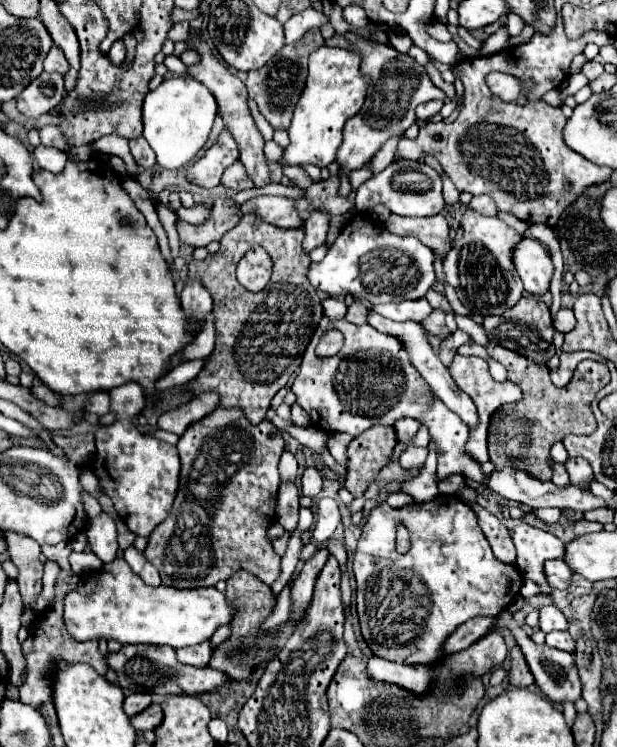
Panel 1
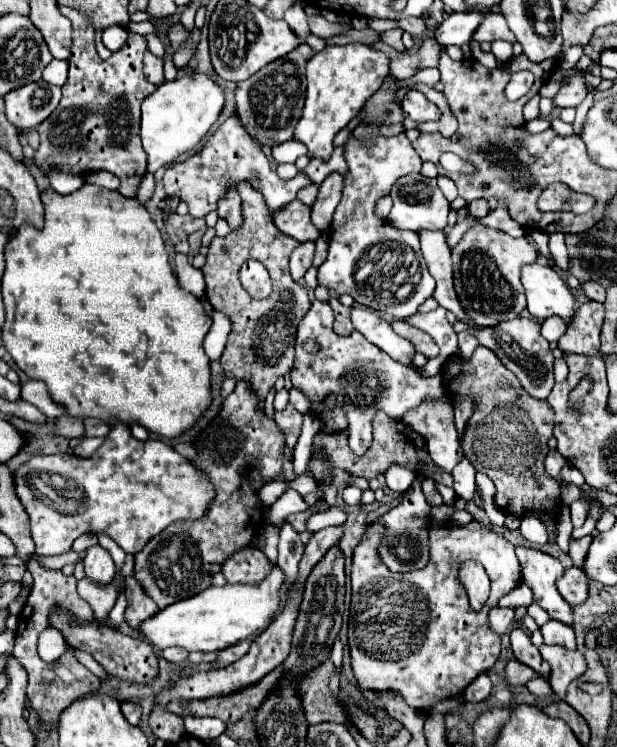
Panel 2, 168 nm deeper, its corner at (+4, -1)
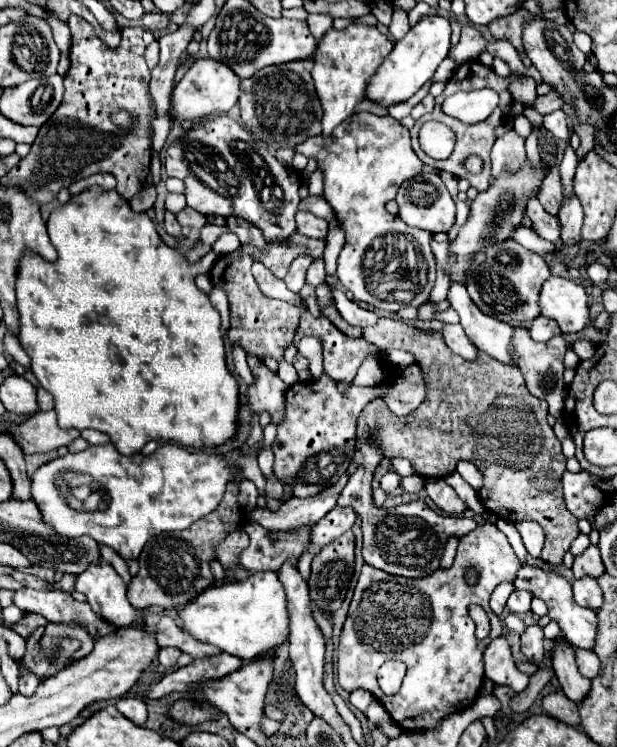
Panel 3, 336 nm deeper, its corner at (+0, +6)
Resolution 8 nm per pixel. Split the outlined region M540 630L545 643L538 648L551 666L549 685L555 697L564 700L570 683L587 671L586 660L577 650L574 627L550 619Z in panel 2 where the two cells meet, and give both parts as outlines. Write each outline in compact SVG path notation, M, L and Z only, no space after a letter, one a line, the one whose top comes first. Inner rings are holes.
M550 619L549 622L542 624L540 630L543 634L544 644L565 647L570 651L577 650L574 627L569 624Z
M543 644L539 648L541 657L551 666L548 680L555 697L565 698L567 688L574 679L587 671L587 663L579 650L570 651L565 647Z

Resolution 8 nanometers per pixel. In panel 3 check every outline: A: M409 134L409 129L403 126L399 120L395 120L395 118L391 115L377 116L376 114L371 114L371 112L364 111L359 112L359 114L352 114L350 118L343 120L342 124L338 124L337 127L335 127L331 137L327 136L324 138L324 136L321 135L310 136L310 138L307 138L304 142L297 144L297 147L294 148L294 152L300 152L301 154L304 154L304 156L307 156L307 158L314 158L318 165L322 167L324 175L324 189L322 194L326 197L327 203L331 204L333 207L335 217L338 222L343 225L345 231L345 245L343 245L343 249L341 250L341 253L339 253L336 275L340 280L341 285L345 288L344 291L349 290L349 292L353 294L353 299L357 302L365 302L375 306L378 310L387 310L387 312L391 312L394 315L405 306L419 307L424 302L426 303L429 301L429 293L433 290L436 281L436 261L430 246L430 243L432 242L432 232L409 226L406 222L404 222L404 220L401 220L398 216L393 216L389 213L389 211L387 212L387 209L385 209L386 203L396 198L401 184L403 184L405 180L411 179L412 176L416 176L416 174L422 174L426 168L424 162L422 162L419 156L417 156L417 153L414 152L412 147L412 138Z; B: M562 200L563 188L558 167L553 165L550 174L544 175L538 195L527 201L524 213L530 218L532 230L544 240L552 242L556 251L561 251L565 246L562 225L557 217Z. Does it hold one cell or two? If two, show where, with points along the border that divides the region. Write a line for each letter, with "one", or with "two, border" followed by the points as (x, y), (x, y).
A: one
B: two, border (538, 195), (537, 199), (541, 205), (552, 215), (556, 216)

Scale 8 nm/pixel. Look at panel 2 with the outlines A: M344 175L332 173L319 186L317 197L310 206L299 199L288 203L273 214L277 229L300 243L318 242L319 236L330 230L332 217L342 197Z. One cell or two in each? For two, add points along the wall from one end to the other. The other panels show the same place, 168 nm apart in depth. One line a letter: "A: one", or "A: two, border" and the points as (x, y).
A: two, border (310, 206), (309, 215), (311, 221), (322, 233)

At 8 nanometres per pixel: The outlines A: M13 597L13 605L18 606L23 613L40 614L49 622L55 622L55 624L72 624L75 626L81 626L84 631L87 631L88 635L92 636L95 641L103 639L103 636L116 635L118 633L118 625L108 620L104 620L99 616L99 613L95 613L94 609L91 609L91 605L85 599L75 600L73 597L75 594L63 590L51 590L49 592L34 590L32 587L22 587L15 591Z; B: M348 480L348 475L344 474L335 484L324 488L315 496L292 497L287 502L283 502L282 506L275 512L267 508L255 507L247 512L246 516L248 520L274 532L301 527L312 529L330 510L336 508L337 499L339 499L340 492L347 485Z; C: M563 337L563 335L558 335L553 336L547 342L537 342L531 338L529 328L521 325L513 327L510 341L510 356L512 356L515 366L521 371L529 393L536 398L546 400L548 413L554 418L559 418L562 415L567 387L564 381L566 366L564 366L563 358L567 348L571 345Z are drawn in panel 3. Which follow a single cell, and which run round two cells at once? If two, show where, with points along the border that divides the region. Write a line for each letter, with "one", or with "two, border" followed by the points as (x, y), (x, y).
A: one
B: one
C: one

